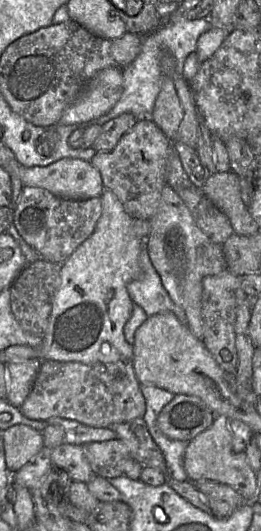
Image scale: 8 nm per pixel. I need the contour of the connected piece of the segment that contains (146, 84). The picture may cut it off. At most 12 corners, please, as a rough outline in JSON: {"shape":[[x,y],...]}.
{"shape":[[208,18],[167,23],[144,36],[123,69],[124,91],[103,126],[123,113],[150,119],[161,91],[164,53],[184,62],[196,51]]}

